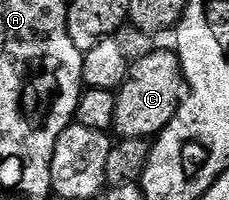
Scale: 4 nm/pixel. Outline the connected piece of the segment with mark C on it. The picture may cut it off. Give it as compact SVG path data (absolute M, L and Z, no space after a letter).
M174 50L151 51L149 57L130 64L127 79L116 94L114 134L119 139L147 139L158 135L173 121L184 94L183 66L179 64L178 54Z

